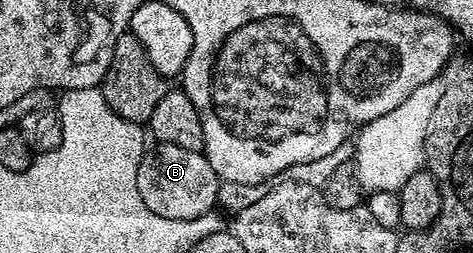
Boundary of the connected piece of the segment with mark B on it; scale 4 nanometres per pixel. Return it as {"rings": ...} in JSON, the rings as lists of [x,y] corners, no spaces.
{"rings":[[[163,143],[153,147],[142,156],[137,175],[139,198],[143,198],[147,210],[168,220],[190,220],[213,212],[219,177],[211,170],[204,151],[183,150],[183,146]]]}

